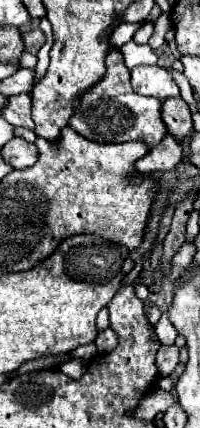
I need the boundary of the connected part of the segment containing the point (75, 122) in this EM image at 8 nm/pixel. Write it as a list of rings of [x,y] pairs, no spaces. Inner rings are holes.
[[[110,49],[108,53],[104,79],[76,97],[74,115],[70,117],[68,125],[82,137],[96,143],[126,143],[140,139],[148,149],[152,149],[166,135],[166,127],[160,115],[160,101],[134,93],[130,85],[130,71],[126,69],[122,55],[118,49]]]

